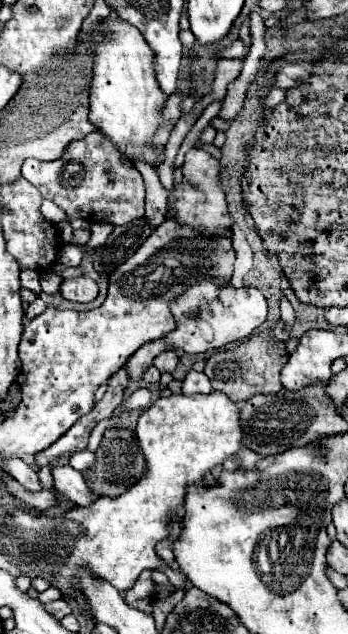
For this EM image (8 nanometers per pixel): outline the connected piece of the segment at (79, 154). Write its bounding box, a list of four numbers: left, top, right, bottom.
[21,132,145,224]

